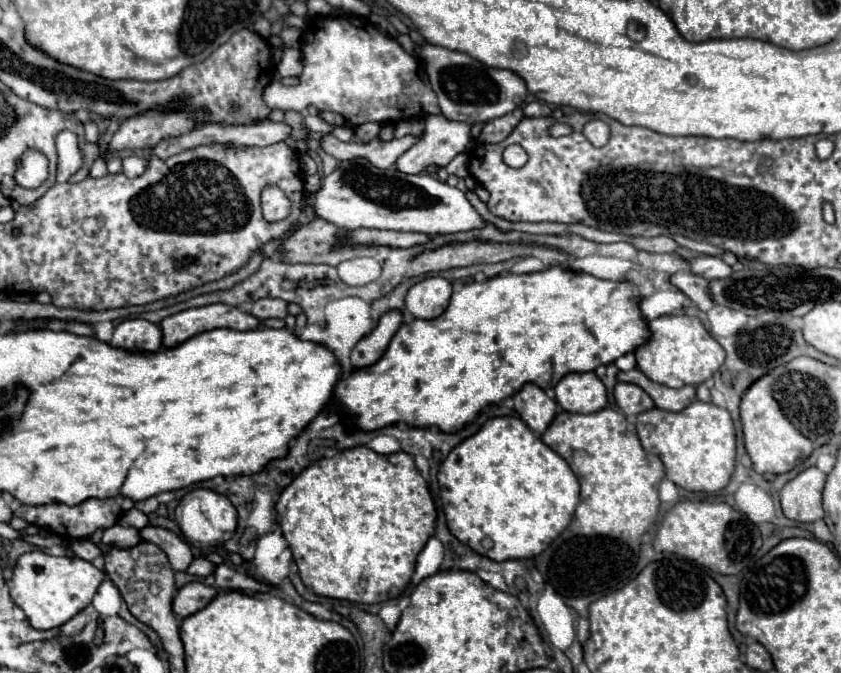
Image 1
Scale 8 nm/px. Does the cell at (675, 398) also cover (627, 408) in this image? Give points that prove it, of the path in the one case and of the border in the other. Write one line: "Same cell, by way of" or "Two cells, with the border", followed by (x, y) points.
Two cells, with the border (618, 382), (638, 385), (645, 393), (651, 396), (654, 406)

